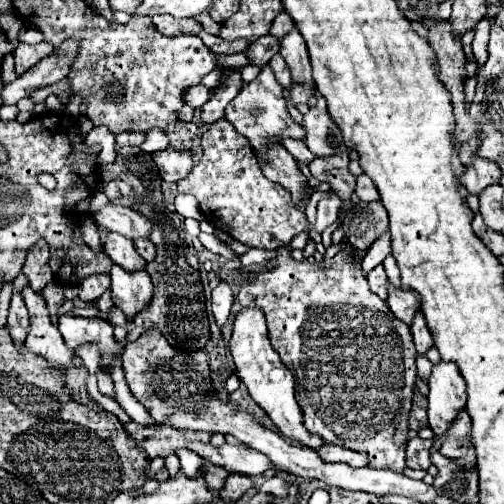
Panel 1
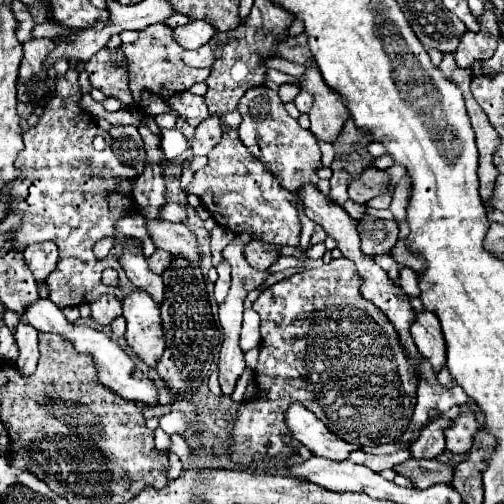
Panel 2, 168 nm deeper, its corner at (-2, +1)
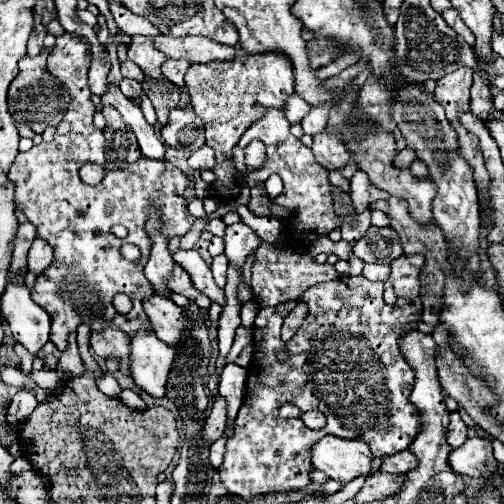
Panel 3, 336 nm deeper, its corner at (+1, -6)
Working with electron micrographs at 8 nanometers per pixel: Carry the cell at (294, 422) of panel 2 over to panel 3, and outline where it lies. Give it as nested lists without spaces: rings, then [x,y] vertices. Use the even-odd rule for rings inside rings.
[[[327,435],[313,445],[313,465],[327,477],[349,483],[359,475],[373,475],[373,453],[363,439],[341,439]]]

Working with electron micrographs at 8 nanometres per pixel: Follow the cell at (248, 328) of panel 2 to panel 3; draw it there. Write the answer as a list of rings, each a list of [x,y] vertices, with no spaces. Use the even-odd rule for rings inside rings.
[[[229,363],[221,373],[219,395],[227,399],[227,439],[231,439],[235,433],[237,411],[245,397],[245,377],[247,377],[247,369],[235,363]]]

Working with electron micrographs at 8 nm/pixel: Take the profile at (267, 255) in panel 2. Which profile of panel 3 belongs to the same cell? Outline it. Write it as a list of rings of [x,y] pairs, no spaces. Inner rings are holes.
[[[263,241],[255,251],[255,263],[253,263],[253,277],[251,277],[251,289],[253,299],[259,307],[275,307],[287,301],[297,301],[309,287],[339,279],[339,273],[329,263],[315,263],[315,259],[307,251],[295,251],[295,249],[279,249],[273,243]]]

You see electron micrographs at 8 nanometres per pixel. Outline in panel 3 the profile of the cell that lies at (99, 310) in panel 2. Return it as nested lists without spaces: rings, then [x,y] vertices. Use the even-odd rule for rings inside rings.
[[[107,325],[101,333],[91,335],[91,349],[101,359],[119,359],[119,371],[125,375],[129,373],[129,337],[115,327]]]

